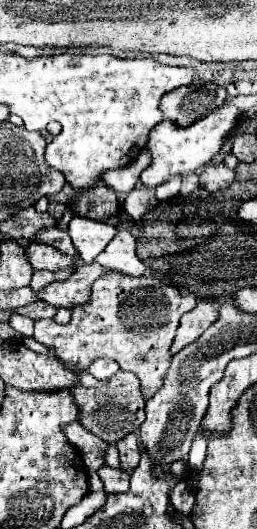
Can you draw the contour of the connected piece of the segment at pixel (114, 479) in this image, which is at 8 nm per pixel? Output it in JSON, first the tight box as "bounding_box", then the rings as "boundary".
{"bounding_box":[99,466,131,492],"boundary":[[[103,466],[99,470],[99,476],[101,476],[101,482],[105,486],[105,492],[125,492],[125,490],[129,490],[131,474],[127,474],[127,472]]]}

